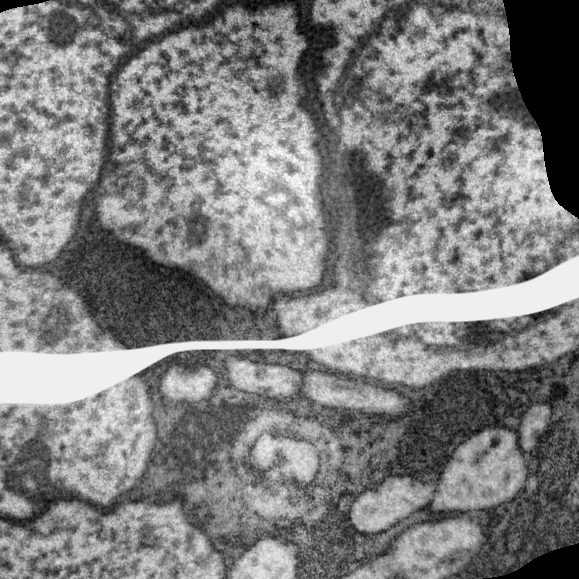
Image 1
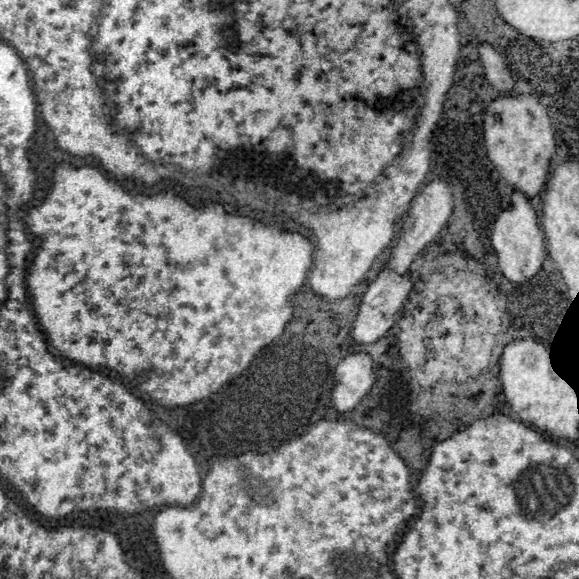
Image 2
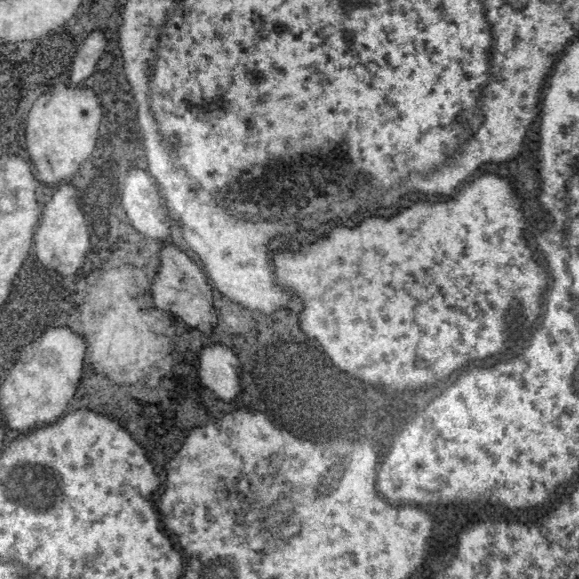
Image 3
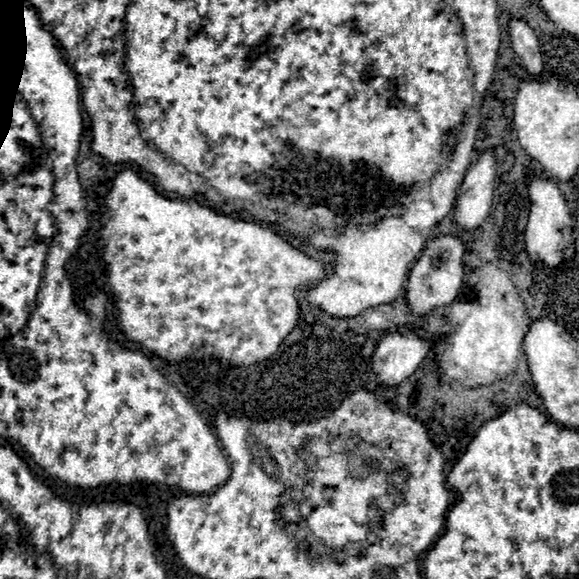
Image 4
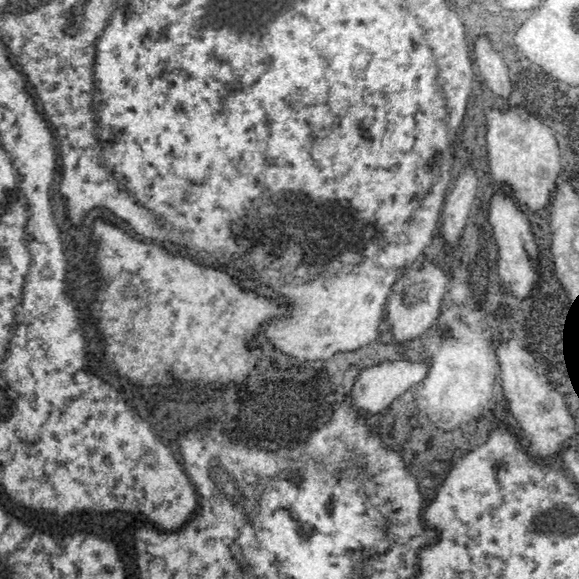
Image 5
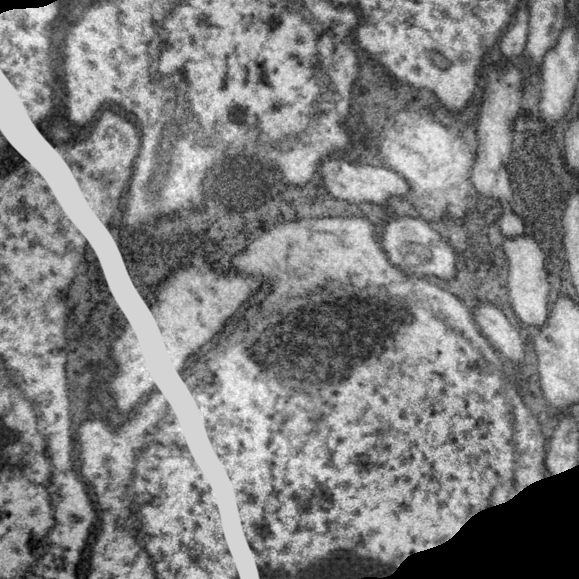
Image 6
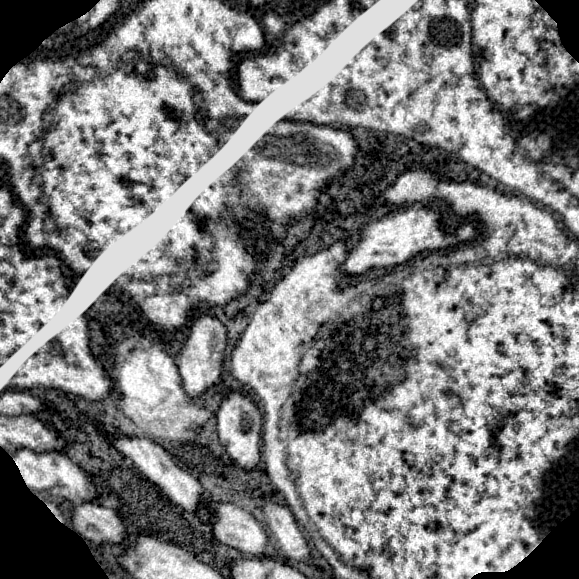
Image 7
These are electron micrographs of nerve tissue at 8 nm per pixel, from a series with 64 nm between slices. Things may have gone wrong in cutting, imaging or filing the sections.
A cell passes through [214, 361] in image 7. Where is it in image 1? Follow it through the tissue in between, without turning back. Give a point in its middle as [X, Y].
[178, 383]

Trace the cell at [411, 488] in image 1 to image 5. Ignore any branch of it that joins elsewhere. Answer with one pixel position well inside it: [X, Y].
[517, 250]

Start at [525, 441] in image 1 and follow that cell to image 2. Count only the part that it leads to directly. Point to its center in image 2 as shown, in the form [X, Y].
[497, 75]

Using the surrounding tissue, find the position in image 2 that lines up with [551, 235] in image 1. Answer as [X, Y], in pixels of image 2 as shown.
[372, 5]

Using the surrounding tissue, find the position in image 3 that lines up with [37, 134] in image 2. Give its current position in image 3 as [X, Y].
[541, 134]

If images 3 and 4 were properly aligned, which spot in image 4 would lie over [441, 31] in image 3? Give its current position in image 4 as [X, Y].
[179, 22]

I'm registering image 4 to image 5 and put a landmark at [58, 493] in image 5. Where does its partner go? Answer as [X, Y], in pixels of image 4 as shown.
[86, 454]

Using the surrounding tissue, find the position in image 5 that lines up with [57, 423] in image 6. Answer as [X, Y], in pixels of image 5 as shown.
[50, 246]

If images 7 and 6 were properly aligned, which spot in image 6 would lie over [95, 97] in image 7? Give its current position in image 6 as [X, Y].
[201, 0]

